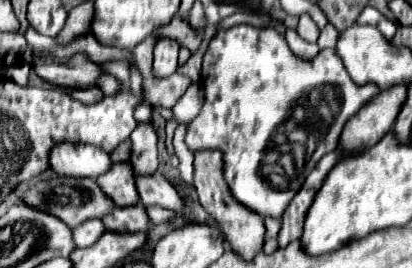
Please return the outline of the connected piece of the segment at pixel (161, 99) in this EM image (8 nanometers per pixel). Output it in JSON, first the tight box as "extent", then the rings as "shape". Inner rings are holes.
{"extent":[133,40,191,108],"shape":[[[153,40],[143,42],[139,48],[135,48],[133,58],[135,58],[135,66],[143,76],[143,100],[149,102],[153,108],[173,108],[175,102],[183,96],[183,92],[189,88],[191,80],[183,74],[173,74],[167,78],[157,78],[149,72],[149,48],[153,46]],[[141,50],[145,50],[145,54],[141,56]]]}

